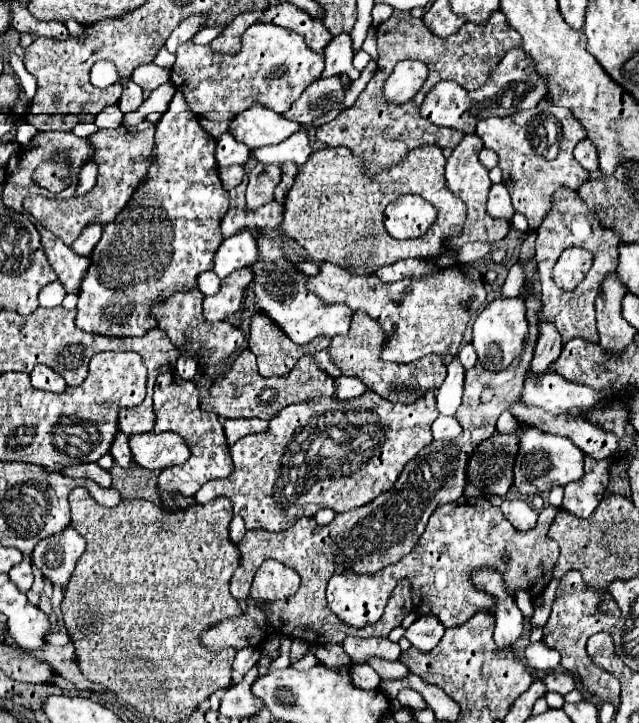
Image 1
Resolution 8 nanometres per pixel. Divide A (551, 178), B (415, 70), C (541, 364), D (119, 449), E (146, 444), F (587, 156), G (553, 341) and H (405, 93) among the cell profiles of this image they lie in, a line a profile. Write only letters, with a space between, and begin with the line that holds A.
A
B H
C G
D
E
F

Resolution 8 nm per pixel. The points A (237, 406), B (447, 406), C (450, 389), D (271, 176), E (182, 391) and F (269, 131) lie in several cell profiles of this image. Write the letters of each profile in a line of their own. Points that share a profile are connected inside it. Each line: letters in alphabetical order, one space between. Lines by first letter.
A
B C
D
E
F

